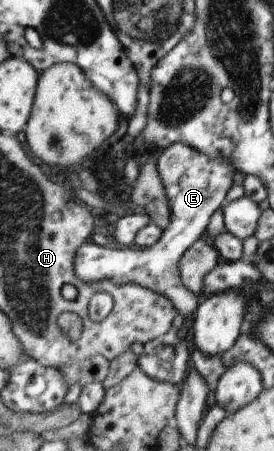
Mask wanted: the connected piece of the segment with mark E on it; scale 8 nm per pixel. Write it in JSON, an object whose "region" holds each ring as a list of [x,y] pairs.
{"region":[[[178,142],[166,148],[159,156],[158,172],[164,182],[166,194],[169,196],[172,220],[172,224],[166,228],[160,242],[140,250],[129,249],[129,247],[118,248],[112,245],[102,246],[90,240],[84,242],[74,258],[76,276],[87,284],[112,280],[118,286],[140,284],[144,288],[156,290],[174,301],[174,306],[185,316],[187,325],[190,327],[198,306],[197,296],[190,290],[186,290],[182,282],[180,260],[184,256],[184,250],[202,236],[212,212],[216,208],[221,208],[224,194],[232,186],[234,166],[226,156],[208,158],[192,150],[191,146]]]}

